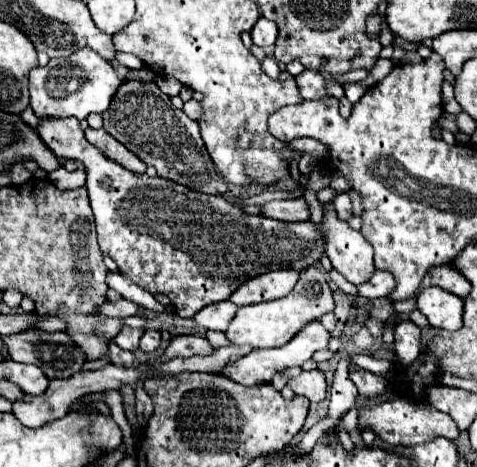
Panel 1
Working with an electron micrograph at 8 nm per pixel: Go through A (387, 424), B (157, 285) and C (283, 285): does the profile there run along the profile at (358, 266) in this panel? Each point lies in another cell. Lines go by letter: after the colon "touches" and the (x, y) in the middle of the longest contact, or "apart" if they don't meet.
A: apart
B: touches (323, 240)
C: apart

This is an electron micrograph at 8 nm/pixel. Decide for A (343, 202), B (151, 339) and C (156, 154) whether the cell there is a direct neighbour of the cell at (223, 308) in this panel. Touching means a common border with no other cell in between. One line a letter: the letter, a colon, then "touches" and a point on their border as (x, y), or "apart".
A: apart
B: apart
C: apart

